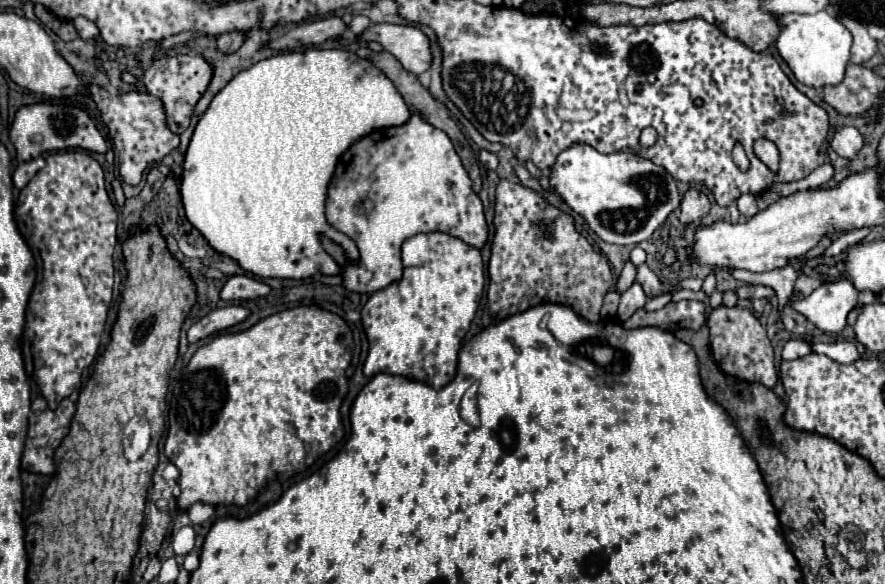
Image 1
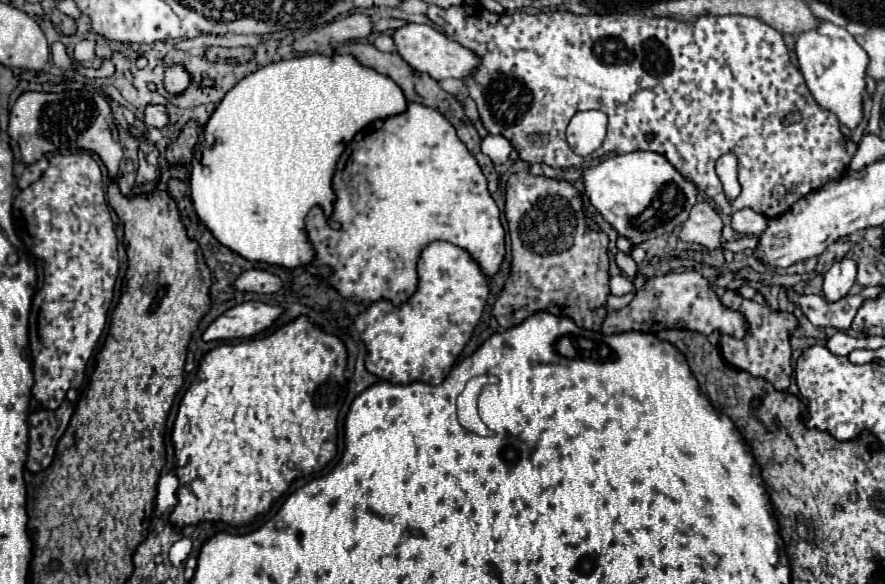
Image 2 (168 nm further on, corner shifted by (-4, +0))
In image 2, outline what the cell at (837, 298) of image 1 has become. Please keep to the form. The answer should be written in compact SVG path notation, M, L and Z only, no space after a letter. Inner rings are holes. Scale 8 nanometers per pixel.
M842 258L830 266L824 274L824 296L830 302L836 302L848 294L856 282L856 262Z

